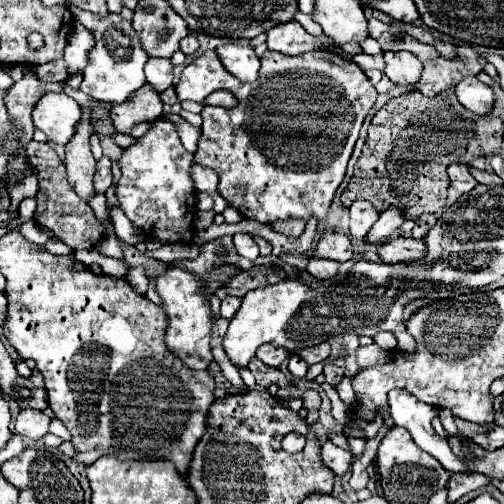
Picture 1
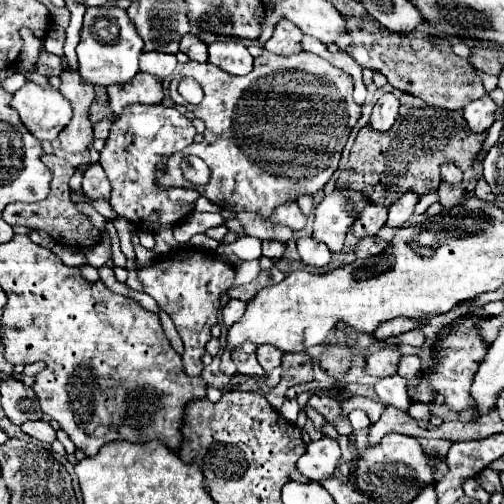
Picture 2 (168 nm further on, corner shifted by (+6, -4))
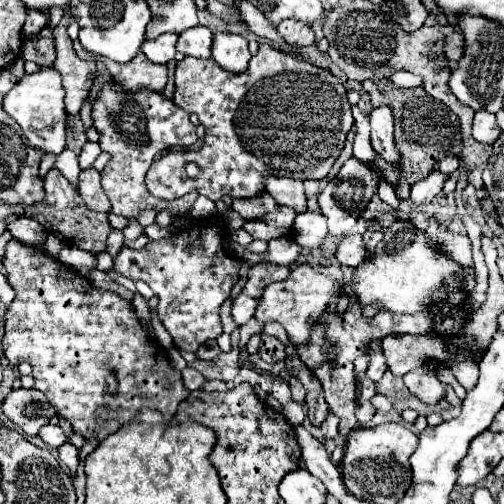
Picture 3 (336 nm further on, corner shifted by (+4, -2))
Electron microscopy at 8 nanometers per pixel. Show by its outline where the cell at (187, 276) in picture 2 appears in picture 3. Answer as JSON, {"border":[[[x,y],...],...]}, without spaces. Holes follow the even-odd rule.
{"border":[[[206,219],[198,221],[200,225],[192,225],[190,229],[184,229],[168,239],[160,241],[148,241],[148,245],[140,251],[122,247],[118,257],[114,259],[114,271],[118,275],[124,275],[132,281],[144,281],[148,287],[154,291],[158,297],[158,317],[170,337],[174,339],[174,345],[182,351],[196,351],[204,341],[208,339],[218,339],[222,335],[222,323],[220,323],[220,305],[230,297],[232,287],[238,281],[238,269],[240,269],[240,259],[228,255],[222,245],[222,229]]]}

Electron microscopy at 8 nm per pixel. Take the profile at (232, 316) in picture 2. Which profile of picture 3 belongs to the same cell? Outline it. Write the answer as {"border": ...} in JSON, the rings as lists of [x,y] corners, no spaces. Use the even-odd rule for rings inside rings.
{"border":[[[242,293],[242,295],[234,301],[234,305],[232,305],[232,317],[234,317],[234,321],[236,321],[238,325],[248,323],[248,321],[254,317],[256,307],[258,307],[258,299],[248,297],[248,295]]]}

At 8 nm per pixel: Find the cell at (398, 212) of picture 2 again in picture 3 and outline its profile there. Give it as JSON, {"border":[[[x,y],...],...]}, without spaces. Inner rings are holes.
{"border":[[[434,169],[424,181],[418,181],[412,185],[412,191],[410,191],[410,199],[414,205],[428,205],[436,195],[442,193],[442,187],[444,187],[444,181],[448,179],[446,173],[442,173],[440,169]]]}

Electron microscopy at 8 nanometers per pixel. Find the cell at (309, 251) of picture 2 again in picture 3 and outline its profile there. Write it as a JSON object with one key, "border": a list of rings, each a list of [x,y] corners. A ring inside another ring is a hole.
{"border":[[[304,211],[296,217],[292,235],[296,239],[298,245],[302,245],[304,249],[316,249],[322,239],[328,235],[328,227],[326,227],[326,217],[322,217],[320,211],[312,213],[312,211]]]}

